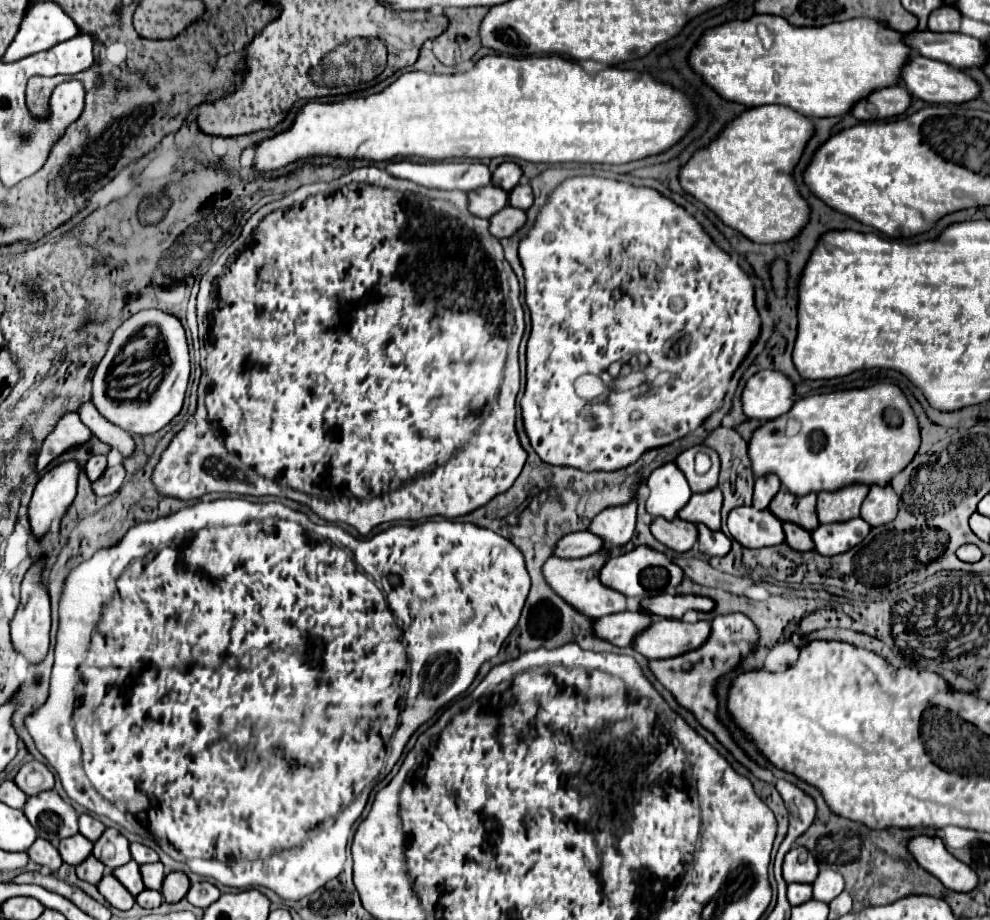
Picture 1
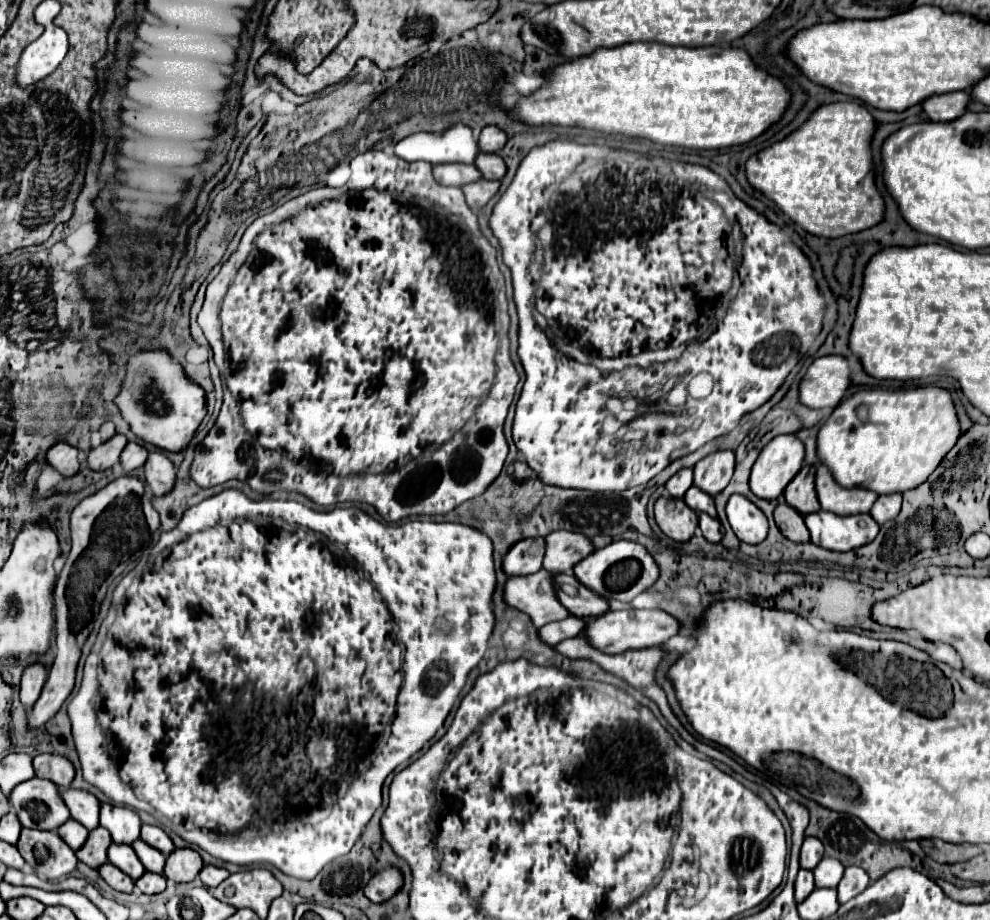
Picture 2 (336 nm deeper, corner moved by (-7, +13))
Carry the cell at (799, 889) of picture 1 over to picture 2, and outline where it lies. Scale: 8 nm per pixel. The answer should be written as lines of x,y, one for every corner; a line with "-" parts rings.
800,869
800,871
798,871
798,877
796,877
796,883
794,883
796,901
802,903
814,889
816,889
816,885
814,885
814,875
812,875
812,871

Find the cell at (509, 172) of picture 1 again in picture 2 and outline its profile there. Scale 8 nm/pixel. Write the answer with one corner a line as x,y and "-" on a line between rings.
488,125
488,127
484,127
482,133
480,133
478,147
480,147
482,151
486,151
486,153
498,153
498,151
506,145
506,141
508,141
508,137
506,137
506,133
504,133
500,127

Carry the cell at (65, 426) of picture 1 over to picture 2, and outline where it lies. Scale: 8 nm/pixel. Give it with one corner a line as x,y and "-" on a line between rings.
114,435
114,439
110,439
110,443
102,443
98,447
92,447
92,451
88,453
88,467
92,471
106,471
110,467
114,467
120,461
120,453
126,447
126,437
124,435

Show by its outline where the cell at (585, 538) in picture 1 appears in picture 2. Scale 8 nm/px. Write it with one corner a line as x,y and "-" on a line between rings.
542,537
524,539
516,543
504,557
502,569
508,577
532,575
542,569
542,547
546,547

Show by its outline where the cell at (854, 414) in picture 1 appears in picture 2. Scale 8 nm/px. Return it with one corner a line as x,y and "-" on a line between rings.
920,387
906,391
858,391
848,397
832,411
828,421
818,433
818,457
820,463
828,465
834,479
842,487
864,487
878,495
882,493
904,493
920,487
934,469
942,463
948,451
956,445
960,431
958,413
948,389
942,387

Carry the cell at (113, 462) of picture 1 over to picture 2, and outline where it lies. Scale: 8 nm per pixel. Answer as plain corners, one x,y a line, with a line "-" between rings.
128,443
126,449
122,451
122,457
120,457
120,465
126,473
142,467
148,459
148,451
146,447
142,447
140,443

